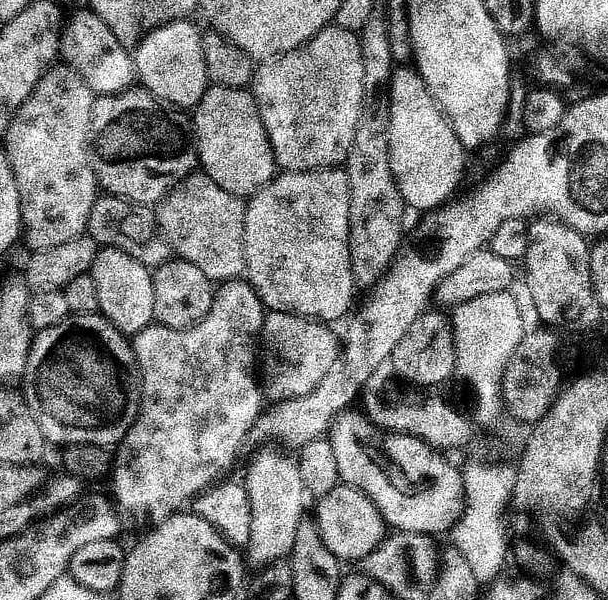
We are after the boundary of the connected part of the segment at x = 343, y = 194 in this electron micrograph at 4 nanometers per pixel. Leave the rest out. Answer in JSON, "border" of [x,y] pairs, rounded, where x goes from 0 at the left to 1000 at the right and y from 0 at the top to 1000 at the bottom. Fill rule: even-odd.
{"border":[[[566,280],[513,282],[503,288],[470,288],[451,293],[441,308],[434,308],[426,320],[408,330],[403,345],[403,453],[406,467],[416,477],[416,483],[426,492],[426,498],[436,508],[438,517],[477,522],[479,525],[515,530],[518,535],[549,538],[559,528],[574,522],[581,508],[581,447],[577,445],[577,418],[574,417],[574,387],[577,385],[577,305],[574,290]]]}

